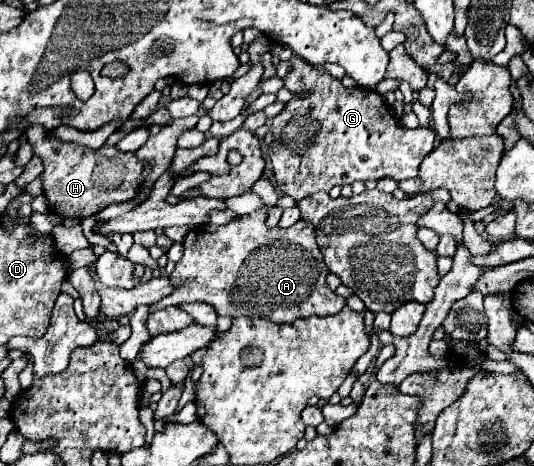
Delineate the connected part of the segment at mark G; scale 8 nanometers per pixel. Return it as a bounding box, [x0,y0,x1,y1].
[264,56,436,200]

